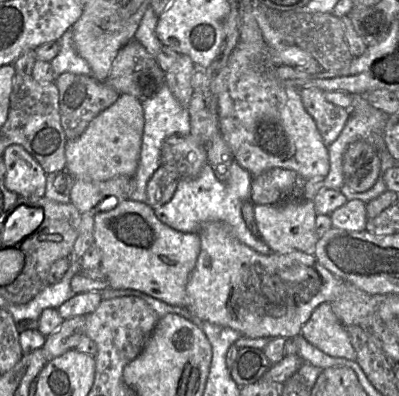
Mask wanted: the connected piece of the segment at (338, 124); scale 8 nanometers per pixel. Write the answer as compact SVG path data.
M302 88L300 96L305 110L314 119L324 143L327 146L334 143L349 119L349 110L328 102L320 88Z

